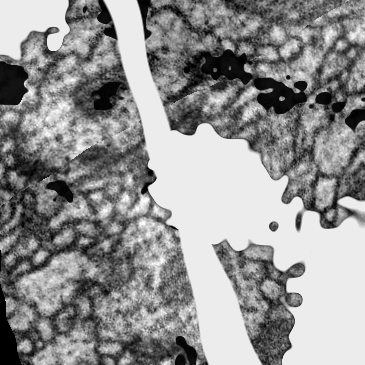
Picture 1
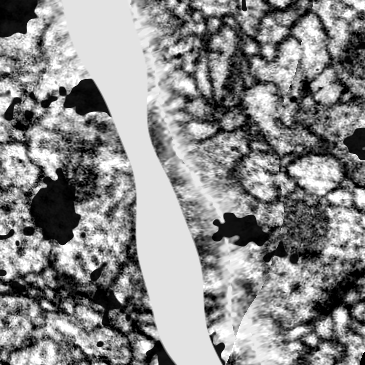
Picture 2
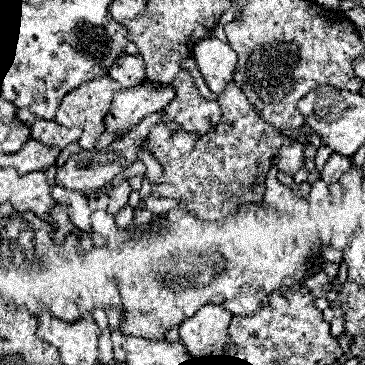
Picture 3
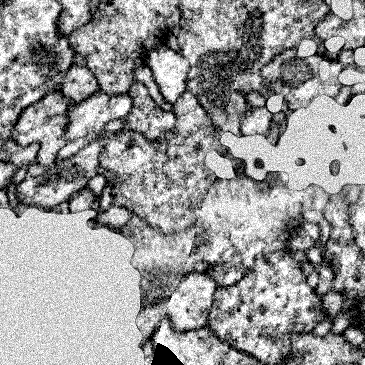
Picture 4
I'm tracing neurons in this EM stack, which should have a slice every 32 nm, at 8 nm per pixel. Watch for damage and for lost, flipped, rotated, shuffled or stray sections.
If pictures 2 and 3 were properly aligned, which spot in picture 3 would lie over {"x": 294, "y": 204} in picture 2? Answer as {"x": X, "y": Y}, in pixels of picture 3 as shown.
{"x": 252, "y": 81}

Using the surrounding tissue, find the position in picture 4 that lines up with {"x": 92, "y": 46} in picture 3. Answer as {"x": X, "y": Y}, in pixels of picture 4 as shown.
{"x": 45, "y": 61}

